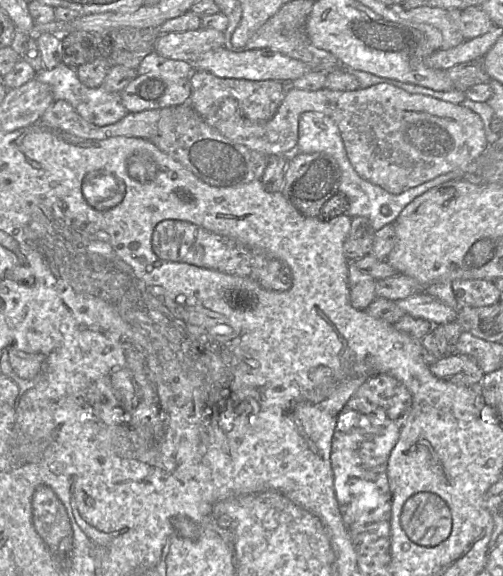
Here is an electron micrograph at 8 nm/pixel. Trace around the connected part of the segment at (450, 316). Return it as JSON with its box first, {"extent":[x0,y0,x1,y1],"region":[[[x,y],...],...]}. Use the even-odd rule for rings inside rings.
{"extent":[396,292,458,325],"region":[[[422,292],[396,301],[397,305],[415,318],[425,319],[433,325],[444,325],[457,320],[458,311],[438,298]]]}

